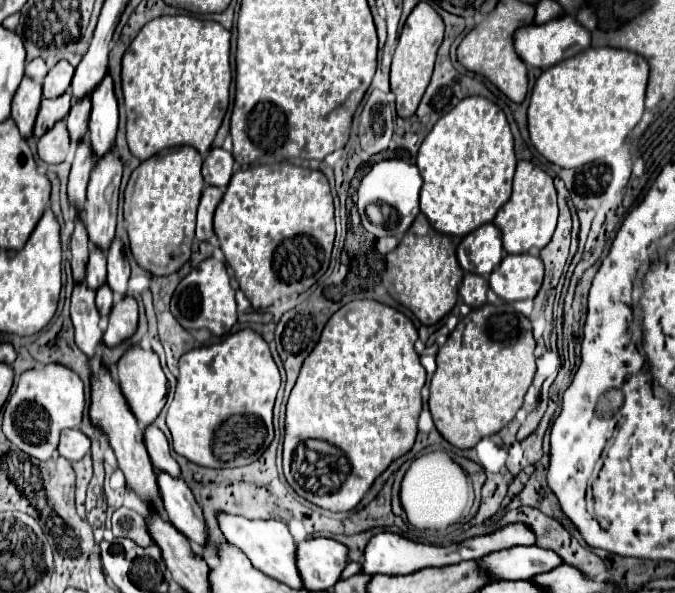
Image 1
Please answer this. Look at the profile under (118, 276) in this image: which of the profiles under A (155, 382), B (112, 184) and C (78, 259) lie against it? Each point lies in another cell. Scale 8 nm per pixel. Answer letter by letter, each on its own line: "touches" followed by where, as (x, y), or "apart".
A: apart
B: touches (110, 244)
C: apart

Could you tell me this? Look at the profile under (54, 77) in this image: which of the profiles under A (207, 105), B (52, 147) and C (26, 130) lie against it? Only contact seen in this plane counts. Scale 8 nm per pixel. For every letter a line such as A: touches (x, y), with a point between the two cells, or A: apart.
A: apart
B: apart
C: touches (41, 90)

